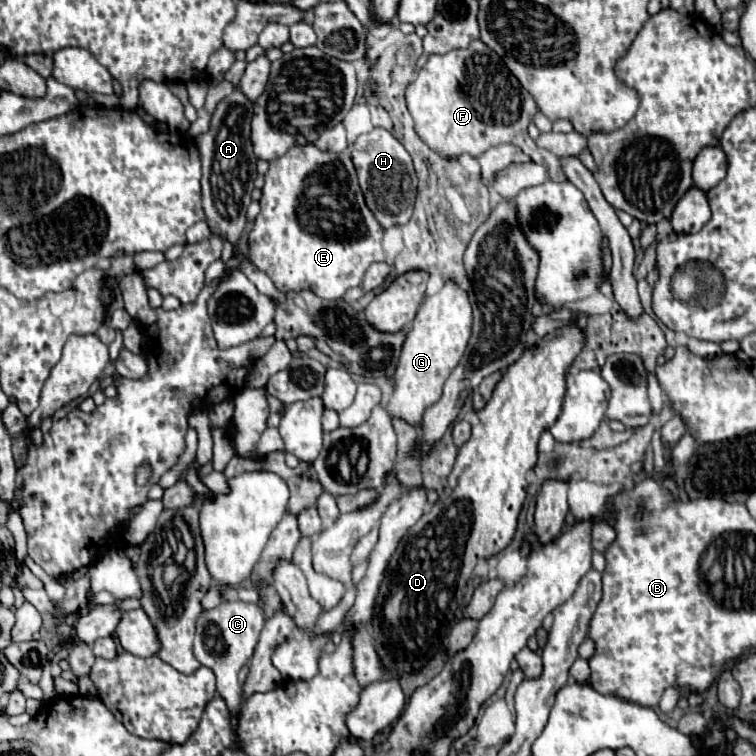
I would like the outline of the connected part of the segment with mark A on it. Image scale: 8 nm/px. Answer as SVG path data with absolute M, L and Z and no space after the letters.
M231 93L223 101L219 101L209 131L195 139L203 163L201 199L207 225L211 233L227 239L233 245L233 249L237 249L245 233L247 207L251 203L251 191L255 187L253 183L257 179L257 157L253 153L253 145L249 139L251 117L253 117L251 101L243 93Z

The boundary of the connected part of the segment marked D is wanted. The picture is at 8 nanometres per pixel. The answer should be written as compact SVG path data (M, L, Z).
M577 323L547 333L529 345L521 359L503 373L487 405L477 411L479 423L473 425L471 439L459 449L443 497L431 513L425 513L409 529L397 547L393 561L389 561L389 569L385 571L385 581L381 583L381 593L377 597L377 617L373 617L371 623L371 637L387 671L417 671L441 651L447 633L455 625L467 581L471 579L477 561L489 559L511 543L519 511L527 497L525 473L537 463L537 443L541 433L549 429L561 415L567 391L565 377L585 343L585 331Z

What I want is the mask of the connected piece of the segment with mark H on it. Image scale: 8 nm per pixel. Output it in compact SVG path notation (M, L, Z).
M373 129L371 133L359 135L359 139L353 143L353 165L357 169L357 177L359 177L359 185L361 191L365 195L367 207L371 209L371 213L375 215L375 219L379 221L379 225L383 229L395 227L395 225L405 225L413 213L413 201L417 195L417 175L413 171L413 163L409 153L405 151L405 147L385 129Z

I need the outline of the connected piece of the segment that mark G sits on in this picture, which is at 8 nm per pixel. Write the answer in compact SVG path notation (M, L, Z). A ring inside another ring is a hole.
M447 281L437 295L427 297L423 301L413 321L413 327L403 343L399 365L393 377L395 389L385 407L393 419L403 419L415 427L423 423L423 411L441 399L443 385L449 373L457 367L459 359L465 353L465 347L471 337L471 323L473 317L469 297L453 281Z

